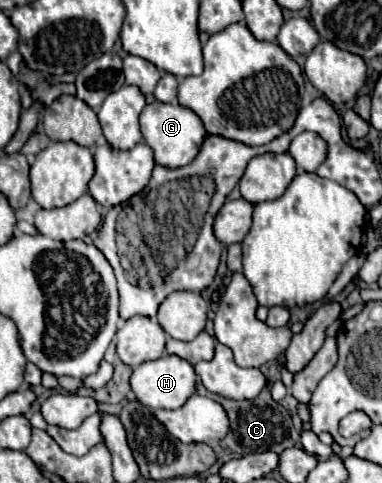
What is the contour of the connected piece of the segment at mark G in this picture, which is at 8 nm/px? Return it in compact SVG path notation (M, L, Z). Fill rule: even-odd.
M148 103L140 113L140 129L146 143L154 151L154 161L164 167L184 167L194 161L200 151L200 145L206 137L206 129L202 127L202 119L194 115L194 111L178 105L178 103Z

